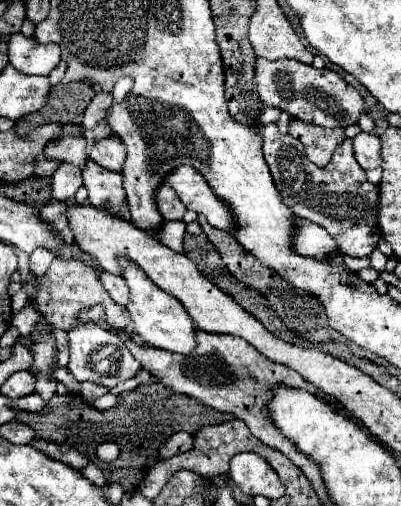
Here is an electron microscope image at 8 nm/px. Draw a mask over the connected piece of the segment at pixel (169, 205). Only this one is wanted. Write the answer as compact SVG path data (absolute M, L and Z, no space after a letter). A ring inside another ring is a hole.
M162 185L160 187L160 193L156 197L156 203L158 203L158 209L160 213L164 215L164 219L180 219L184 217L186 213L186 207L184 203L180 201L180 197L176 195L176 191L170 187L170 185Z

